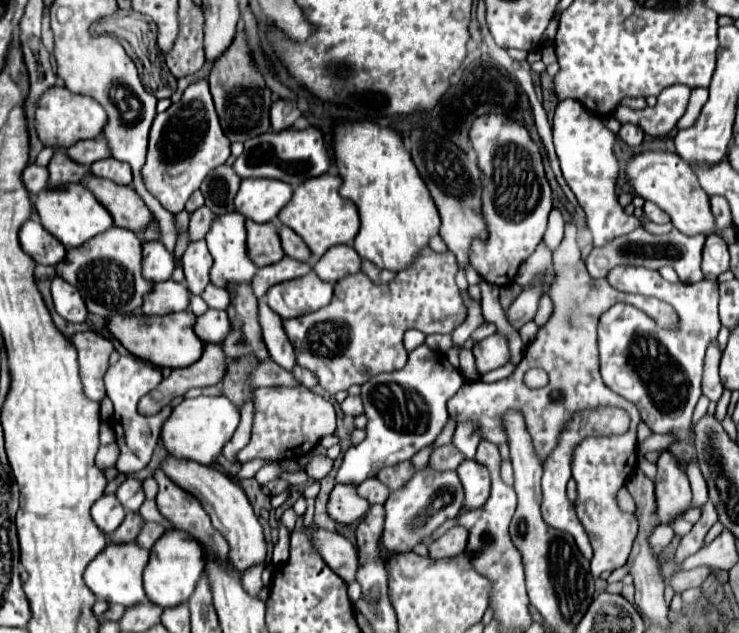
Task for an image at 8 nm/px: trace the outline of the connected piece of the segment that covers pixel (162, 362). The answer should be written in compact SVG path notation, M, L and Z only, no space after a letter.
M191 310L165 314L165 316L115 316L109 322L109 332L133 354L141 360L147 360L159 368L185 368L197 362L203 354L205 344L195 334L195 320L197 316Z

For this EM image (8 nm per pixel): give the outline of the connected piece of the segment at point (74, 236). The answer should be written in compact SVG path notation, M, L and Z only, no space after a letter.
M81 184L63 186L63 190L43 190L37 196L35 208L39 212L43 228L47 232L51 232L65 248L81 246L89 238L93 238L93 236L97 236L97 234L101 234L113 226L111 214Z

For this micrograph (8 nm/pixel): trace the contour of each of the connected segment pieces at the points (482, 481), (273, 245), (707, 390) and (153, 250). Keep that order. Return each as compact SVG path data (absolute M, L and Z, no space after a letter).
M463 460L461 466L457 468L457 474L459 474L463 490L465 490L463 508L467 512L481 508L489 498L489 486L491 486L487 468L477 464L475 460Z
M247 220L245 228L247 228L247 254L259 268L275 264L285 256L273 222L257 224Z
M713 342L707 348L705 356L705 372L703 372L703 394L711 402L719 402L723 394L723 386L719 380L719 360L721 360L721 350L717 348L717 342Z
M145 242L143 244L143 276L151 282L163 282L171 278L175 270L173 254L163 246L163 242Z

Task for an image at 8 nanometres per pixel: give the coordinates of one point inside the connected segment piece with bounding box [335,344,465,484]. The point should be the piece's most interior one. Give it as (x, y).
(405, 409)

